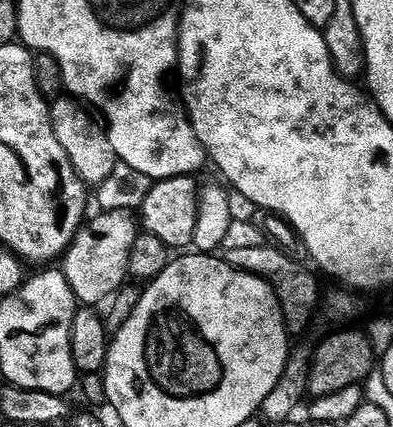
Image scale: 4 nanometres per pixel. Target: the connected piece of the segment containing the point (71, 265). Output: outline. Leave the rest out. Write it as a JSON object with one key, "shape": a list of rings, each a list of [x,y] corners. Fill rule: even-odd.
{"shape":[[[128,208],[101,210],[96,214],[98,216],[88,217],[87,226],[78,228],[59,260],[59,270],[67,278],[74,296],[85,306],[100,305],[100,300],[108,301],[126,283],[128,255],[139,231],[138,217]]]}

